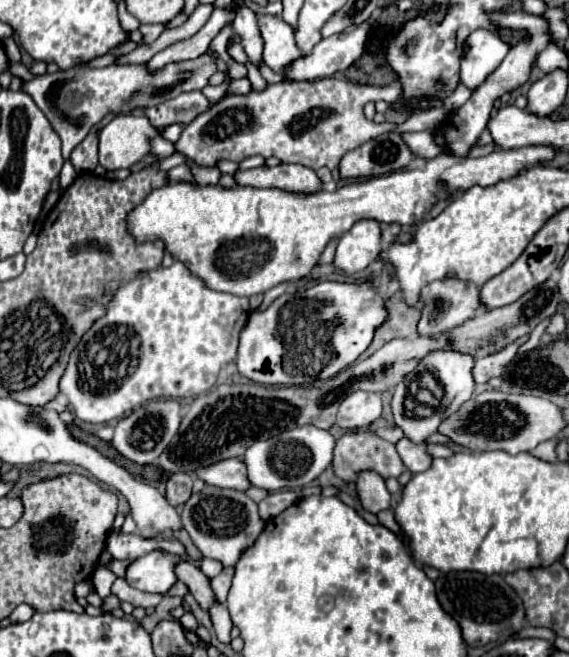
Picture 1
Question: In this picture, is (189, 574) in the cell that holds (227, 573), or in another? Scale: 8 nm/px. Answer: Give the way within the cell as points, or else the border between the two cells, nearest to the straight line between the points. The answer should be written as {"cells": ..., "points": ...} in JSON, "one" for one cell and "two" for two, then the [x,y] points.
{"cells":"two","points":[[210,578],[211,587],[213,588],[215,595],[217,596],[218,602]]}

